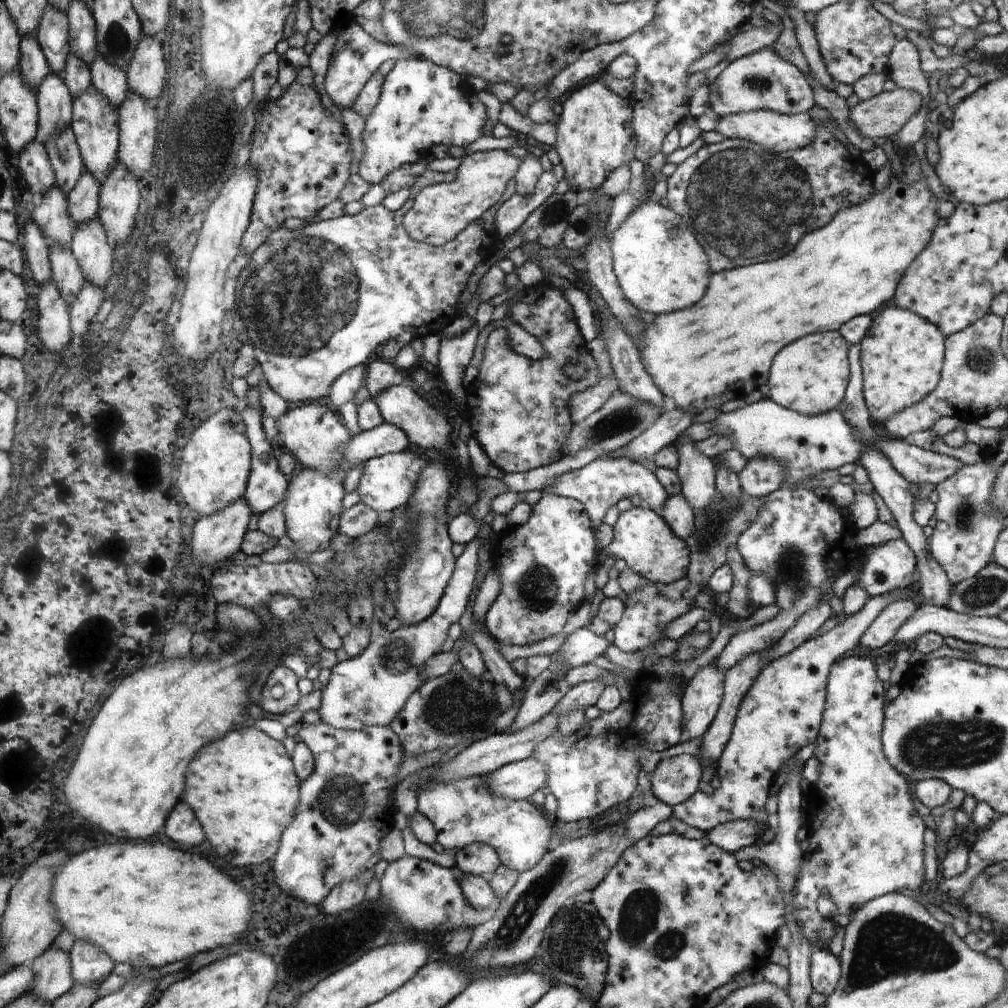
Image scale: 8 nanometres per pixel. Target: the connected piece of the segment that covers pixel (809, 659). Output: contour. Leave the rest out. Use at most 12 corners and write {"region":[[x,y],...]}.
{"region":[[907,587],[762,667],[719,758],[720,787],[671,807],[705,833],[756,819],[817,740],[832,665]]}

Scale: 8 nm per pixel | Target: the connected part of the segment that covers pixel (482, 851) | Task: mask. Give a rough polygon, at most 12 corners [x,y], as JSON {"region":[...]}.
{"region":[[470,843],[455,853],[463,873],[489,877],[501,865],[484,843]]}

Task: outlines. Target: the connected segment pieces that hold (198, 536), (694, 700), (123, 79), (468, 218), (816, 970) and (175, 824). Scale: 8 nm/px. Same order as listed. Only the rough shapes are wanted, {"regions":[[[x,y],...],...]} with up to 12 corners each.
{"regions":[[[244,496],[196,516],[192,552],[204,566],[241,550],[252,511]],[[715,658],[681,697],[680,742],[704,738],[724,698]],[[102,58],[92,62],[92,85],[120,108],[129,78]],[[465,154],[416,194],[402,225],[443,245],[500,200],[521,160]],[[828,948],[810,955],[811,987],[830,996],[841,962]],[[182,800],[166,824],[166,836],[198,846],[204,830]]]}

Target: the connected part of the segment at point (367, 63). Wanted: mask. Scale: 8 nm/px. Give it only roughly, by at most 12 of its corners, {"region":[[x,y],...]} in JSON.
{"region":[[350,21],[336,38],[324,90],[352,109],[386,60],[420,59]]}

